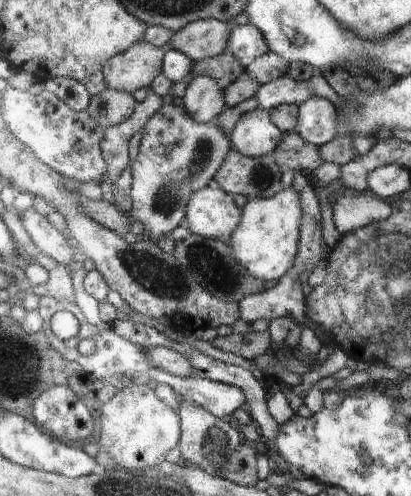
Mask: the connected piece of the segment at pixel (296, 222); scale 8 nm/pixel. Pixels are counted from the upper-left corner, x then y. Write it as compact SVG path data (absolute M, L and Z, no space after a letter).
M292 186L283 188L280 193L274 194L274 197L252 198L252 200L248 200L242 209L241 224L234 230L234 236L231 238L234 258L236 258L238 262L248 270L248 274L252 274L254 278L258 278L258 280L262 280L262 282L270 285L280 281L296 264L294 262L294 256L297 256L298 245L300 244L301 220L301 194L296 192Z

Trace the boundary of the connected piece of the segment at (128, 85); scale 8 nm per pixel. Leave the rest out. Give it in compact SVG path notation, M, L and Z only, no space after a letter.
M140 41L125 53L114 57L106 63L105 75L109 88L136 92L146 88L149 90L158 74L164 72L165 47Z

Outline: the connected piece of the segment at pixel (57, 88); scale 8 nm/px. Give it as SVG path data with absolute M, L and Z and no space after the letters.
M54 77L46 81L47 91L56 92L64 102L76 108L76 110L86 110L92 106L94 100L90 88L72 77Z

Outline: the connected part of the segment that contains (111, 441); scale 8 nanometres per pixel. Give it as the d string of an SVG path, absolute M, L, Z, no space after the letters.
M132 383L122 388L103 408L101 445L121 467L130 470L158 469L168 458L168 452L180 445L182 423L179 410L168 405L156 394L154 383Z

